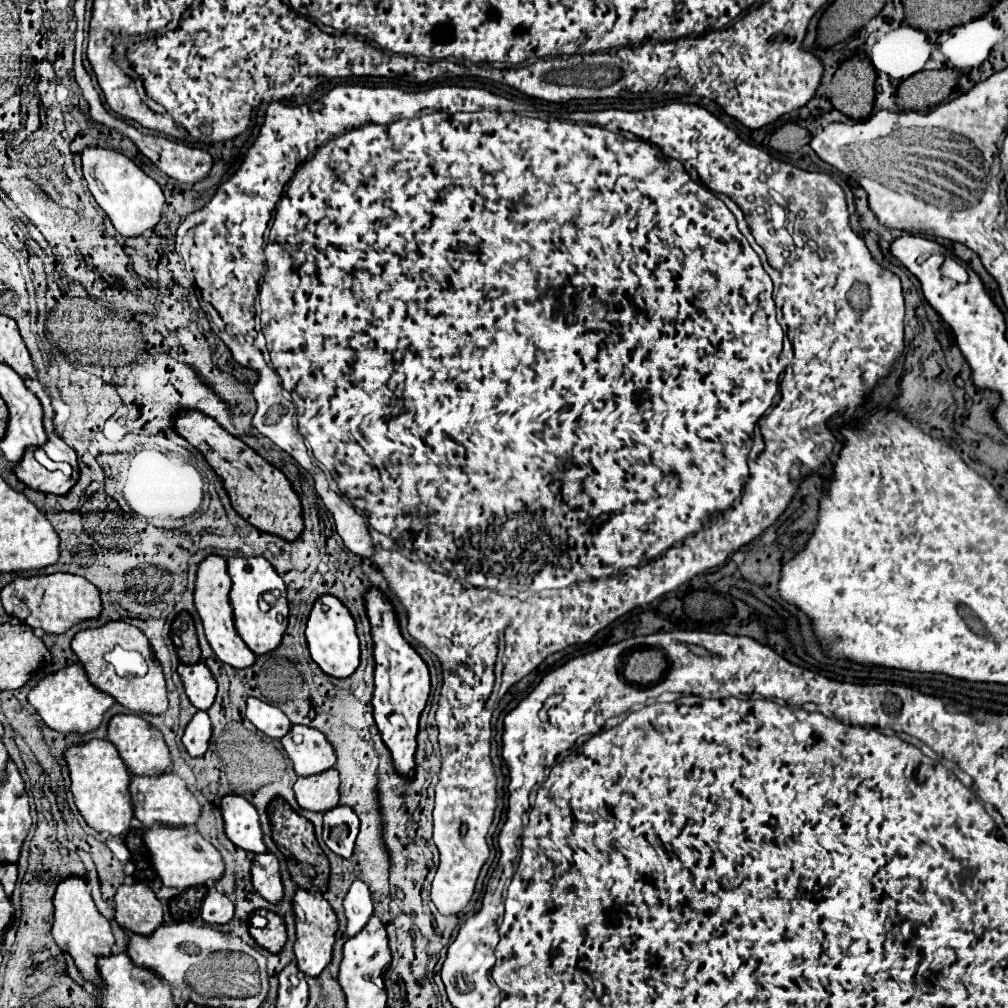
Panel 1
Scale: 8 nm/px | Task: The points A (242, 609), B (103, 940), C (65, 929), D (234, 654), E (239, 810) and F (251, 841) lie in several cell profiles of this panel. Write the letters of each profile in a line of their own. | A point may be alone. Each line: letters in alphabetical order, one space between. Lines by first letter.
A
B C
D
E F

